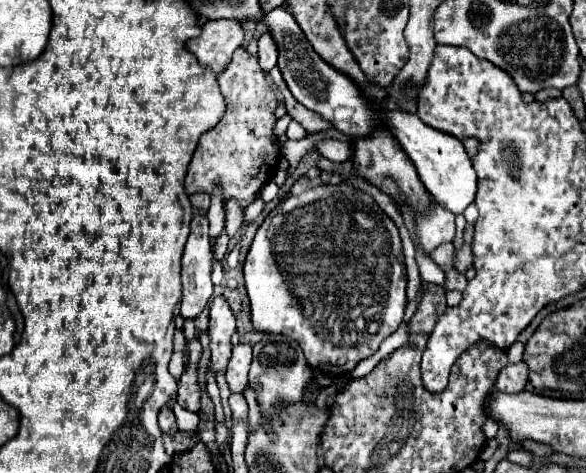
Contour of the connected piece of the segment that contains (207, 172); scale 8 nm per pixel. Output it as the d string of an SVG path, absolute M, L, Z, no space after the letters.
M239 47L233 53L231 63L219 75L219 87L225 95L227 111L217 127L201 137L187 171L185 193L213 195L213 187L219 185L223 201L235 199L241 209L245 209L259 197L261 187L277 171L277 159L281 155L281 145L273 139L277 97L267 81L267 73L261 71L257 57L249 55L245 47Z

